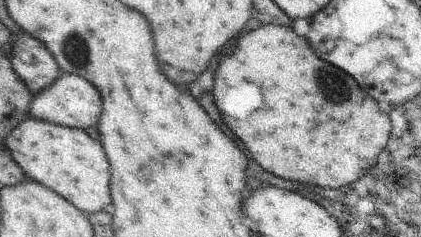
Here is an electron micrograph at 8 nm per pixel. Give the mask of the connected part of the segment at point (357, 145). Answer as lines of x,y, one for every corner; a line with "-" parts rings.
273,24
264,25
254,29
252,33
244,35
242,39
238,39
236,47
222,59
218,71
216,71
216,79
214,79
214,97
216,97
216,105
220,109
220,115
224,119
224,123
238,135
238,139
246,145
246,149
252,153
252,157
262,165
262,169
290,179
290,181
300,181
300,183
310,183
320,188
328,187
328,189
336,190
344,185
356,183
360,177
364,177
372,165
376,163
378,155
382,149
388,145
389,136
392,132
392,123
387,113
382,112
379,108
379,103
372,97
369,97
364,89
360,89
356,85
356,81
352,81
352,77
348,77
344,71
336,69
334,65
318,59
314,55
314,51
308,45
308,38
298,37
292,29
284,26
276,26

